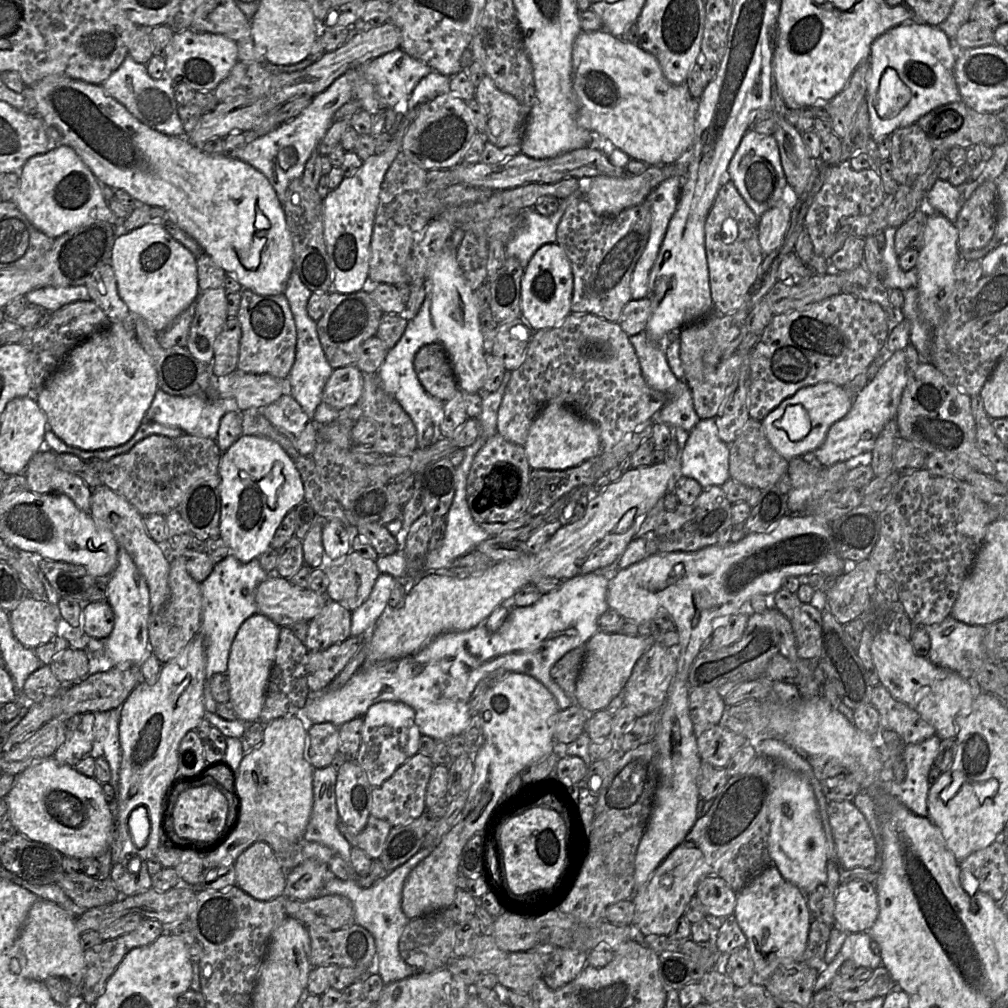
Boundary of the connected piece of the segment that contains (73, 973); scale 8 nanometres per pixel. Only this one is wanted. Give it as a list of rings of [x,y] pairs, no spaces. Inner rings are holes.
[[[38,899],[31,909],[29,910],[27,919],[20,931],[19,937],[16,940],[12,950],[11,950],[11,959],[10,959],[10,970],[12,973],[19,974],[23,976],[24,978],[31,979],[31,980],[37,980],[37,981],[45,981],[49,977],[60,977],[60,978],[66,978],[70,982],[72,982],[74,985],[81,985],[81,996],[82,996],[82,980],[84,976],[84,954],[85,951],[83,950],[80,942],[80,934],[76,929],[75,926],[75,917],[72,916],[68,911],[66,911],[64,908],[59,906],[58,904],[44,899]]]

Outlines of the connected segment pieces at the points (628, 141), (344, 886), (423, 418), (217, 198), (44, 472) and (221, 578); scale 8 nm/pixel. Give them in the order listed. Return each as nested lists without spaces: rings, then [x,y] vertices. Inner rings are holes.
[[[604,29],[592,32],[581,31],[576,37],[572,51],[572,85],[578,104],[577,124],[589,130],[595,136],[609,140],[615,146],[615,149],[624,152],[631,159],[642,161],[650,166],[673,164],[692,146],[698,101],[691,96],[686,84],[675,85],[670,83],[665,78],[658,60],[651,53],[643,50],[639,43],[631,43],[621,37],[622,35],[616,37]]]
[[[421,848],[413,857],[411,857],[407,862],[403,865],[399,866],[392,872],[382,879],[381,881],[376,882],[375,885],[365,888],[360,886],[356,880],[342,880],[338,877],[333,877],[328,880],[326,884],[321,889],[318,896],[326,896],[326,895],[342,895],[347,897],[353,905],[354,915],[355,915],[355,923],[365,927],[370,933],[373,935],[375,944],[376,944],[376,961],[375,961],[375,971],[381,976],[385,985],[399,981],[404,978],[409,978],[417,973],[422,973],[416,971],[416,969],[412,966],[409,966],[405,960],[402,958],[399,950],[399,941],[400,937],[409,923],[411,919],[409,919],[403,909],[402,909],[402,891],[404,883],[411,873],[411,871],[423,860],[425,859],[434,848]]]
[[[425,297],[417,315],[408,321],[406,330],[397,344],[388,351],[385,360],[378,370],[384,390],[394,397],[411,417],[417,433],[418,447],[428,448],[442,438],[441,423],[444,419],[444,402],[429,395],[421,385],[414,369],[414,358],[424,345],[439,342],[437,331],[432,323],[431,297]]]
[[[47,76],[32,87],[25,86],[25,88],[31,91],[36,102],[38,117],[43,120],[50,138],[56,145],[65,145],[72,148],[97,180],[107,184],[114,190],[126,191],[143,204],[165,209],[177,225],[192,236],[200,244],[204,252],[226,274],[233,276],[242,285],[243,289],[248,289],[261,296],[278,295],[284,292],[290,273],[294,268],[293,242],[291,232],[286,224],[286,216],[282,204],[278,200],[275,189],[262,172],[247,162],[229,157],[224,153],[206,153],[200,147],[193,145],[186,137],[168,136],[149,128],[137,120],[121,103],[108,95],[101,84],[90,84],[64,76]]]
[[[43,447],[36,452],[23,474],[28,490],[39,494],[65,494],[80,510],[89,512],[93,489],[80,476],[60,469],[56,453],[50,449]]]
[[[229,554],[221,561],[215,563],[212,572],[200,583],[203,611],[199,633],[202,634],[205,644],[206,667],[203,696],[206,711],[215,713],[217,708],[217,702],[213,699],[210,690],[210,679],[216,673],[226,673],[231,645],[240,626],[247,618],[258,613],[257,604],[255,602],[256,589],[258,585],[265,581],[271,574],[275,573],[268,573],[263,570],[257,558],[248,563],[242,563],[232,554]]]

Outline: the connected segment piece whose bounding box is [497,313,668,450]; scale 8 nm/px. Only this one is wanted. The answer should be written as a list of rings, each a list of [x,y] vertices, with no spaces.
[[[571,313],[564,319],[560,326],[541,329],[534,332],[523,363],[511,373],[510,381],[505,389],[498,412],[497,433],[502,435],[508,441],[523,446],[526,442],[530,426],[540,411],[549,404],[560,404],[571,408],[582,417],[594,422],[599,430],[601,450],[609,450],[626,434],[634,431],[639,425],[650,419],[653,414],[657,413],[666,404],[667,401],[668,396],[666,393],[653,389],[645,381],[641,372],[638,357],[631,344],[630,337],[621,329],[618,322],[611,322],[591,313]]]

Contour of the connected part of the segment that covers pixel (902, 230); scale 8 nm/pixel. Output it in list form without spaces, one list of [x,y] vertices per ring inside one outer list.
[[[916,210],[906,222],[897,228],[895,252],[898,257],[909,249],[921,249],[929,213],[935,212]]]

